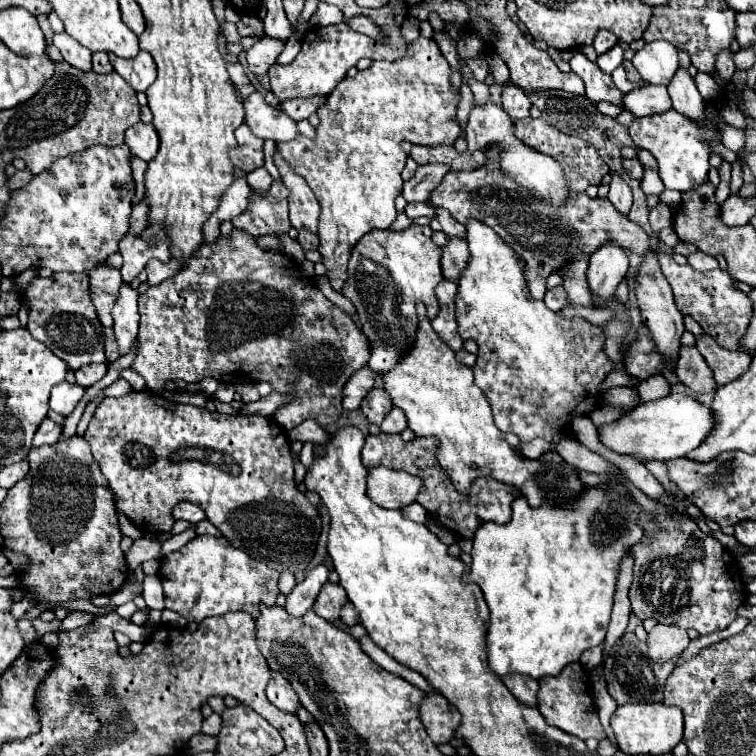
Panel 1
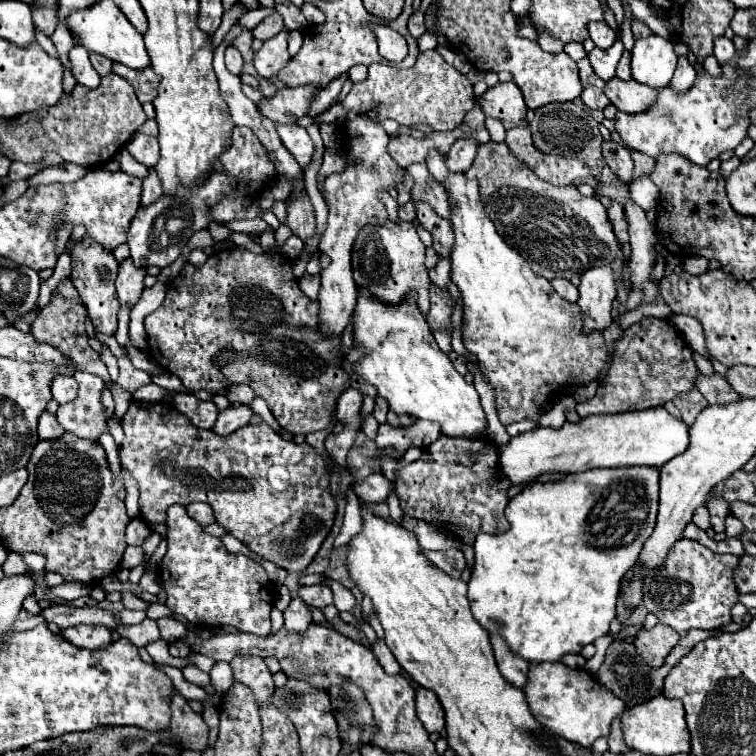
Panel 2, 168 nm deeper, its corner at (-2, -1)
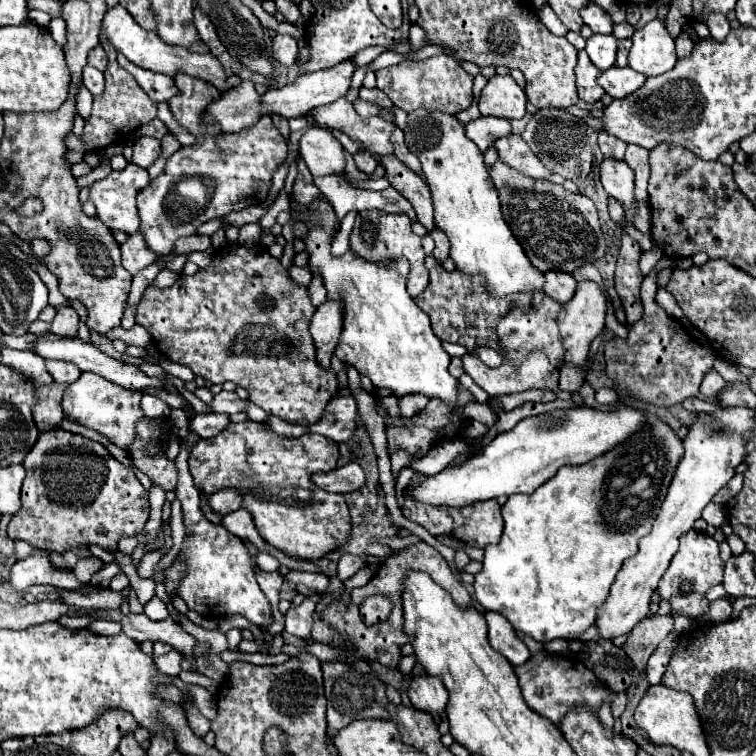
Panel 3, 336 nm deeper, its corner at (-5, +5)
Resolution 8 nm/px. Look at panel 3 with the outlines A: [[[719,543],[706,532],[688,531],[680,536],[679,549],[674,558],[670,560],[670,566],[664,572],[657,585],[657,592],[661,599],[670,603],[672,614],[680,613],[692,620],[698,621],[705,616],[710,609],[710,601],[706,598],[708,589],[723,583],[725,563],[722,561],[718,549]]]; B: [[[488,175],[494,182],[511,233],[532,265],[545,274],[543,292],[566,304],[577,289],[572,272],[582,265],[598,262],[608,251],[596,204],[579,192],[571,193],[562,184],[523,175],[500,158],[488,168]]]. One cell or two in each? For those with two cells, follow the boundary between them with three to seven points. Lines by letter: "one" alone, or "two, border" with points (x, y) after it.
A: one
B: two, border (544, 273), (549, 270), (562, 270), (571, 273)

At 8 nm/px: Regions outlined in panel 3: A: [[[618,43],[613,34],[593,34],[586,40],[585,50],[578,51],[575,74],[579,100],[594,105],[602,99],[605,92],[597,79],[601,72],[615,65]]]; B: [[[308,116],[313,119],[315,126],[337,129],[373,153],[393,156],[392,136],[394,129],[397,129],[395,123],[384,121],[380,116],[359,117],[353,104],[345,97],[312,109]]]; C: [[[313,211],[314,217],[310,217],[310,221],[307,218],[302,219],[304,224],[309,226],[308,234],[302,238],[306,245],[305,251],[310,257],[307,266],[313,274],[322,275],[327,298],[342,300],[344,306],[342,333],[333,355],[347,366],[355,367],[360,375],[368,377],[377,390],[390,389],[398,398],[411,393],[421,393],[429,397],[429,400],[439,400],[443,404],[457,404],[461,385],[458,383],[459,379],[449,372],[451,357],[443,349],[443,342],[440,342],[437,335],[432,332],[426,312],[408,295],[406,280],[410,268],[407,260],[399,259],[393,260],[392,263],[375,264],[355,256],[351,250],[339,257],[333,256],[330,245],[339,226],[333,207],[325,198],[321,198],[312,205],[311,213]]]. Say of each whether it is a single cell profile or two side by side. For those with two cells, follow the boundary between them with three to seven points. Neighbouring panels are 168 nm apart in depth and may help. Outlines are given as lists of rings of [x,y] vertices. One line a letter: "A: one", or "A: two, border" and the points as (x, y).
A: two, border (585, 50), (591, 62), (600, 72)
B: one
C: one

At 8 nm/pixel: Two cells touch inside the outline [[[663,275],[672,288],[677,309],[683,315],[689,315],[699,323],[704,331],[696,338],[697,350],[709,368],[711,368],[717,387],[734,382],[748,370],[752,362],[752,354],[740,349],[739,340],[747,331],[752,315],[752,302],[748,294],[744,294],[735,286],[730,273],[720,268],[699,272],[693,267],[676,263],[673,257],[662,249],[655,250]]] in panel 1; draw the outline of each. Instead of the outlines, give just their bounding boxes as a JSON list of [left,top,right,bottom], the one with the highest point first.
[[655,249,752,350],[694,331,752,387]]

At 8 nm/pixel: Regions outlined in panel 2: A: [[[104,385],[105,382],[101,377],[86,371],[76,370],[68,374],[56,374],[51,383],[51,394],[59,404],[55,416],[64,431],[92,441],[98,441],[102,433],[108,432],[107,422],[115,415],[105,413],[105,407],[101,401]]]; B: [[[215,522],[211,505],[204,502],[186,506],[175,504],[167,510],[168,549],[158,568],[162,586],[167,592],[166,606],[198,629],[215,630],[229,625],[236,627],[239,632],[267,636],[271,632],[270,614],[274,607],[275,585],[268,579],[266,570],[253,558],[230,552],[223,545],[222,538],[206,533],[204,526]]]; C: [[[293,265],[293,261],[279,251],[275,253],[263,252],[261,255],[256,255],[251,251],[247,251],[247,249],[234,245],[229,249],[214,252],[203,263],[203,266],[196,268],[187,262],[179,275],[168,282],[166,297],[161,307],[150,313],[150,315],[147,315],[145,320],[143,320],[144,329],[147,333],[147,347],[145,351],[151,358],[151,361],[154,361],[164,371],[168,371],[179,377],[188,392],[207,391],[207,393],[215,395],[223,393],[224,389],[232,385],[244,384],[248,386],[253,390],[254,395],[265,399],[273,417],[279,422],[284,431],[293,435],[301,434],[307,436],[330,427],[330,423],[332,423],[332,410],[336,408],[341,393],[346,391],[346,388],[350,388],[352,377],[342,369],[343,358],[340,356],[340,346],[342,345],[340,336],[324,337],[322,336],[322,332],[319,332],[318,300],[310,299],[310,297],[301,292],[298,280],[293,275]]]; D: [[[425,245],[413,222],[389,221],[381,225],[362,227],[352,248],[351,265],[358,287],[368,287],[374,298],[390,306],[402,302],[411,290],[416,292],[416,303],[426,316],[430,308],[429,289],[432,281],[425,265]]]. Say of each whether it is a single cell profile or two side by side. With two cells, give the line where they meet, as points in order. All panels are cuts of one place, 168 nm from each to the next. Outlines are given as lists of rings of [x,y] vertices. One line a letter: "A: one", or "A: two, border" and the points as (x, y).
A: two, border (73, 372), (77, 383), (76, 394), (70, 401), (59, 405)
B: two, border (186, 506), (186, 512), (203, 526)
C: one
D: one

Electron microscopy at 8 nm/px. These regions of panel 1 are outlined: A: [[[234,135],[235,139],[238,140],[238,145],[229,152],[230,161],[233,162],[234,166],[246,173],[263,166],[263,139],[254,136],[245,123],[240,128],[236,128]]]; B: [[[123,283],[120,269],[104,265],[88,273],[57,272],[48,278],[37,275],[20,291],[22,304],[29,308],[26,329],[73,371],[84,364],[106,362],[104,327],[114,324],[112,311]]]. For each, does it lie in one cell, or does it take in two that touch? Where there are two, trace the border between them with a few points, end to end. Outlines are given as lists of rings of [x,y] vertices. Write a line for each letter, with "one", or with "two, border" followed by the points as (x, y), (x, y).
A: one
B: two, border (88, 273), (90, 299), (96, 310), (97, 319), (103, 327)

